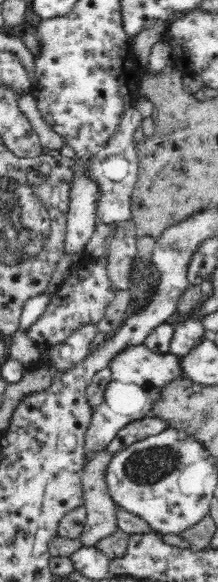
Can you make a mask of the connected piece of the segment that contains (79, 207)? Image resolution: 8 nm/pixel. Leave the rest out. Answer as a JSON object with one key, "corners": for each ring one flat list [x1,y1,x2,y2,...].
{"corners":[[74,176,71,182,70,198,65,250,71,254,85,248,96,228,98,187,88,177]]}

